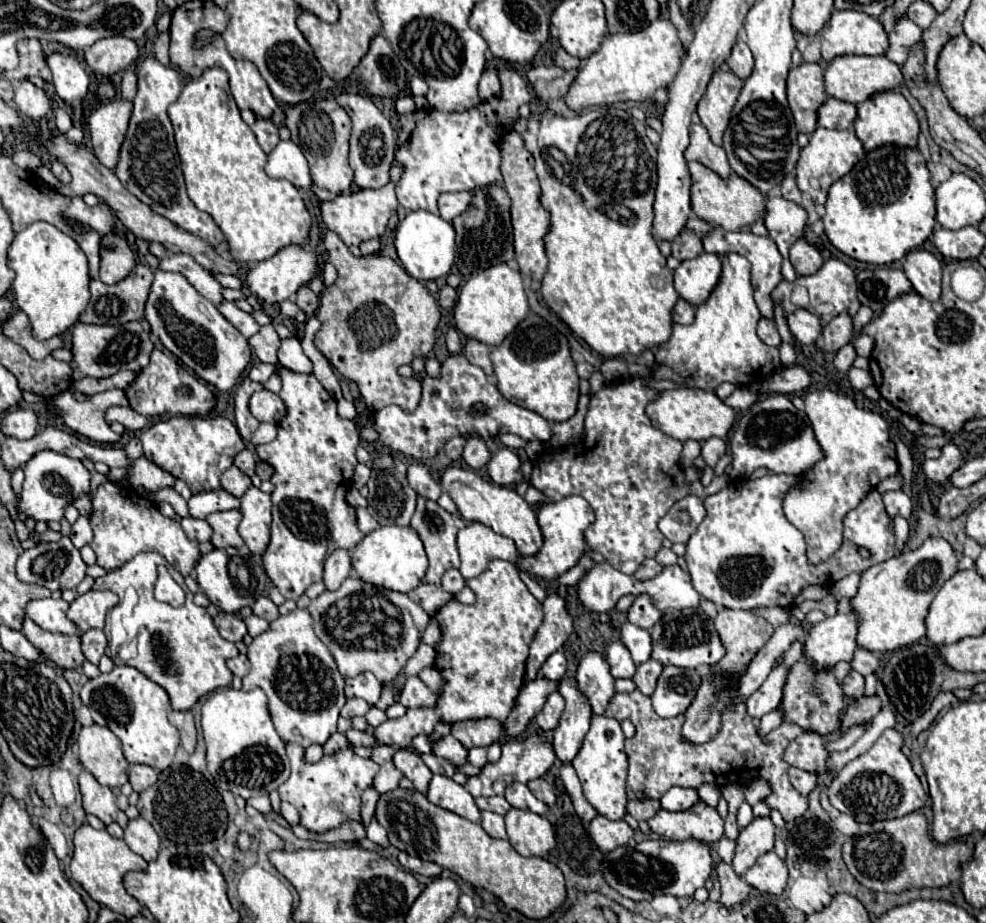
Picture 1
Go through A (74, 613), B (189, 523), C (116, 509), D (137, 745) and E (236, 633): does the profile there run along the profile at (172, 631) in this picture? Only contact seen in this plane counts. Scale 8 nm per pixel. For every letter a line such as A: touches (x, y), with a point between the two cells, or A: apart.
A: touches (113, 593)
B: apart
C: touches (139, 553)
D: touches (149, 679)
E: touches (221, 634)

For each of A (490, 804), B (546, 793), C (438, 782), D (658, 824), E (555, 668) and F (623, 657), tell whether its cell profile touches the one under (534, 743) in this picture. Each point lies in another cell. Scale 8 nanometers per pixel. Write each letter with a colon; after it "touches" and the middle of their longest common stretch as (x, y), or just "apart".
A: touches (489, 795)
B: touches (535, 778)
C: touches (468, 792)
D: apart
E: apart
F: apart

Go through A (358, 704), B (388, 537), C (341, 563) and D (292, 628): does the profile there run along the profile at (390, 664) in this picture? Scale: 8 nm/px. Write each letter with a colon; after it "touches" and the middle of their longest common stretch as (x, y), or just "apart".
A: apart
B: touches (379, 587)
C: touches (341, 584)
D: touches (324, 644)

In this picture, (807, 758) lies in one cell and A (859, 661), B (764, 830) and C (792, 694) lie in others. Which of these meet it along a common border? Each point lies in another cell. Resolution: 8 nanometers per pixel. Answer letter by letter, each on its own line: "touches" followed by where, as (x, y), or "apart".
A: apart
B: apart
C: touches (816, 732)

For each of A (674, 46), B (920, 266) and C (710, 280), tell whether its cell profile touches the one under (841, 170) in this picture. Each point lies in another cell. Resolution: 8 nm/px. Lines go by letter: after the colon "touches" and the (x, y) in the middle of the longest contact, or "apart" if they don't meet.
A: apart
B: apart
C: apart

